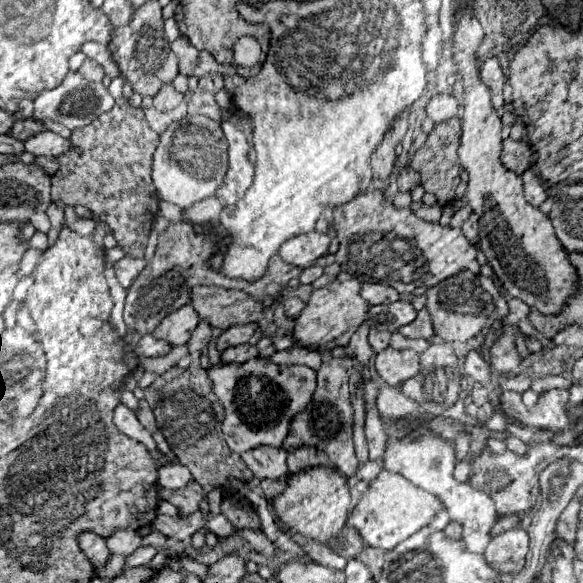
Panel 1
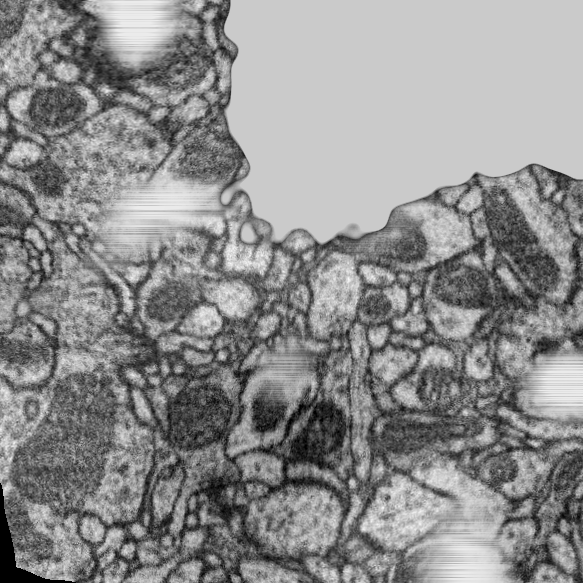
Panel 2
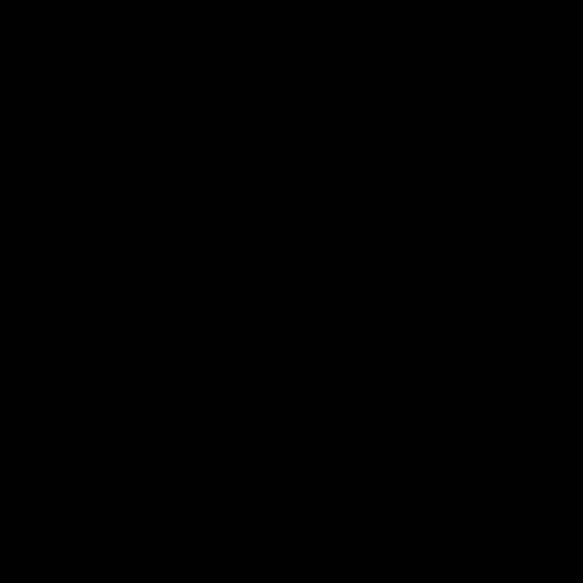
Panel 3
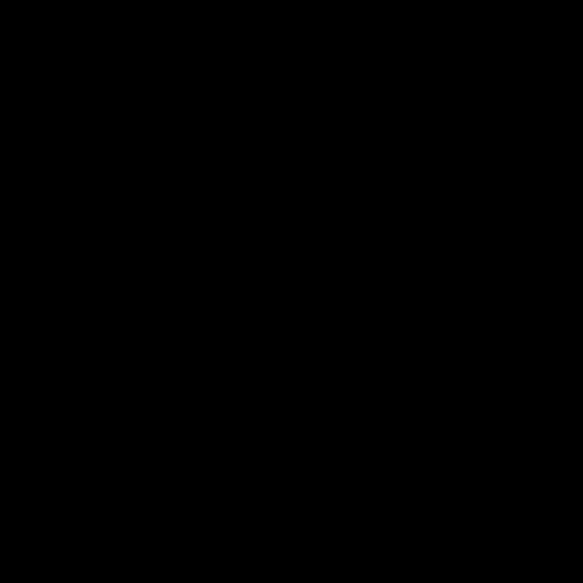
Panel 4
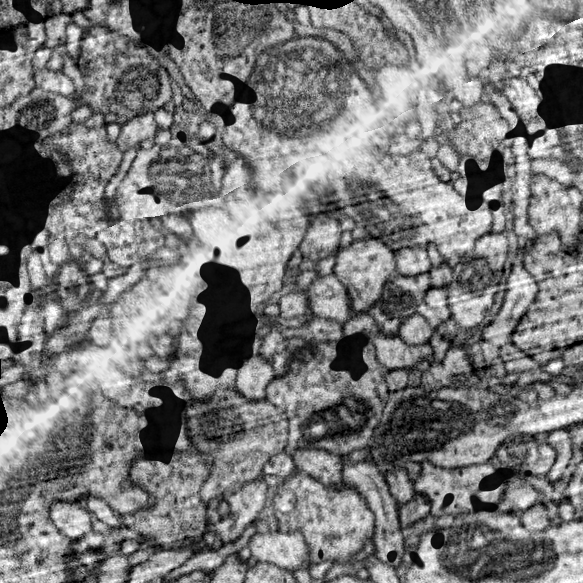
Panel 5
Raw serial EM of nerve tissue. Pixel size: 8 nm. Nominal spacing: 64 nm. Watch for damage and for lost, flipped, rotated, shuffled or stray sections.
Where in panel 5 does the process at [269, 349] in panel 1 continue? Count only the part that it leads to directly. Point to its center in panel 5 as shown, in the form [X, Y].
[274, 344]

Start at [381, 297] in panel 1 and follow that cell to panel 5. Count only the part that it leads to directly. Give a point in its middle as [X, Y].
[411, 261]

